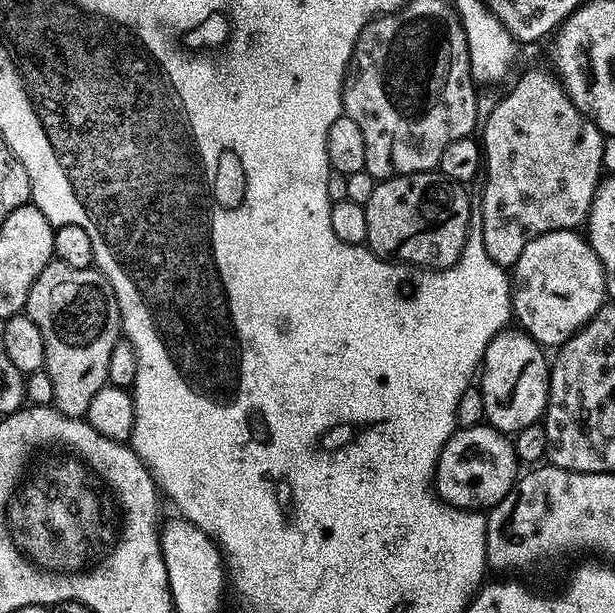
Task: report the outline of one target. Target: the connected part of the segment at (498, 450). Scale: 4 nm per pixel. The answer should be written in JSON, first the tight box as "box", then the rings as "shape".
{"box":[436,426,520,510],"shape":[[[489,426],[459,427],[444,446],[438,462],[436,486],[439,495],[458,508],[486,510],[489,504],[498,504],[513,493],[519,479],[520,459],[515,445],[498,429]]]}

